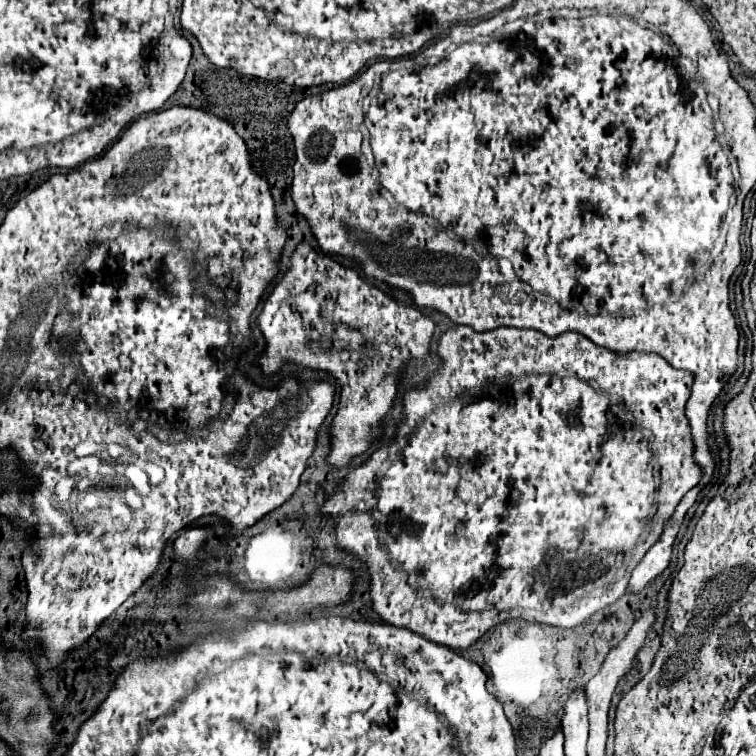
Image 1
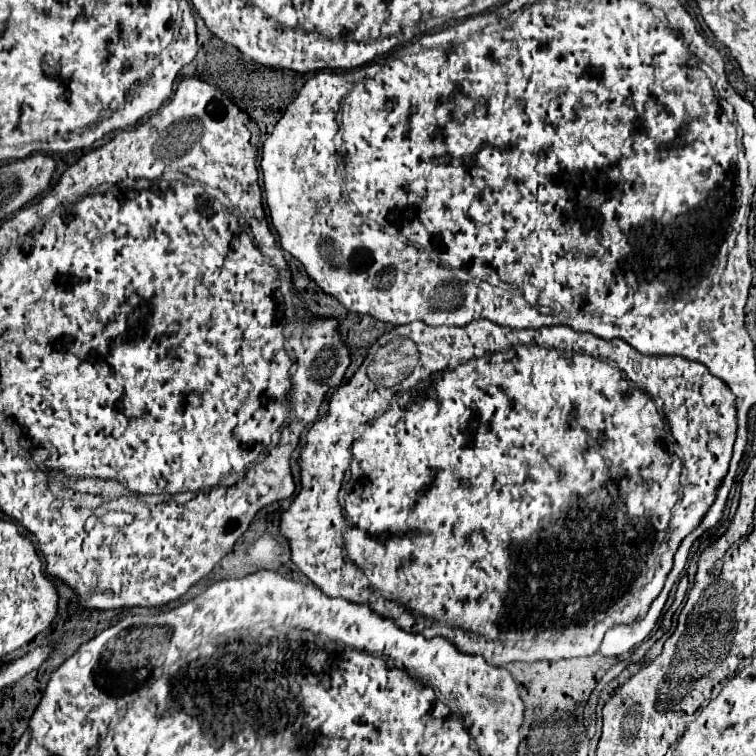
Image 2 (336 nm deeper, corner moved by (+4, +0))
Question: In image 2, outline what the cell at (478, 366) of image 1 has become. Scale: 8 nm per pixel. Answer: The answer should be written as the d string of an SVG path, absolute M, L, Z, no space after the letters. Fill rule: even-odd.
M482 319L482 321L472 321L465 327L428 327L422 321L414 321L414 323L408 323L404 327L396 327L390 335L398 335L398 337L384 343L375 352L372 351L372 347L370 348L368 357L362 367L352 375L352 379L346 381L344 385L340 385L332 393L328 414L316 421L312 425L312 429L308 431L308 441L306 441L306 445L302 449L302 455L300 455L302 491L294 497L292 505L282 513L282 533L290 541L292 561L298 559L296 561L298 569L304 571L306 577L310 577L310 581L316 587L320 587L328 597L342 597L342 599L348 599L352 603L368 603L372 611L376 611L378 615L388 617L388 619L394 619L394 601L390 601L390 599L396 599L400 605L404 605L406 609L410 609L410 611L414 611L418 615L424 615L424 617L430 617L430 619L436 619L436 621L444 621L444 623L450 623L454 627L472 631L472 633L476 633L480 637L488 637L492 641L498 641L498 657L484 657L490 665L506 665L510 661L532 663L532 661L540 661L540 659L558 661L558 659L570 659L570 657L582 657L582 655L596 653L602 639L604 639L604 635L606 635L606 631L610 627L614 627L618 623L632 623L638 615L644 615L648 611L648 605L662 591L666 575L670 573L670 567L672 567L672 561L662 559L662 555L666 551L666 539L670 541L670 553L676 553L680 541L702 521L704 513L712 505L714 491L716 491L716 487L720 485L722 477L728 471L728 463L730 463L730 457L732 457L732 445L734 445L734 439L736 439L736 409L734 409L734 395L732 395L730 387L722 379L714 377L702 363L694 363L694 361L688 361L688 359L682 359L682 357L646 357L646 355L638 353L634 347L626 345L622 339L606 341L606 339L600 339L600 337L596 337L592 333L578 333L578 331L574 331L570 327L562 327L562 325L550 325L550 327L538 327L538 329L506 329L502 325L494 325L492 321ZM412 365L414 365L414 369L406 371ZM598 389L604 389L604 395L598 395ZM590 391L592 391L592 395L590 395ZM608 391L614 391L614 393L608 393ZM360 427L362 427L362 431L360 431ZM358 431L360 431L360 435L358 435ZM350 459L352 459L352 463L350 463ZM348 467L350 467L350 471L348 471ZM346 471L348 471L348 477L346 477L346 483L344 483L344 489L342 489L342 481L344 481ZM680 477L682 477L682 481L680 481ZM340 489L342 489L344 509L342 509L342 505L338 501ZM344 511L346 511L346 517L344 517ZM344 543L346 543L346 547L344 547ZM346 551L348 551L348 555L346 555ZM370 583L376 589L372 589Z

